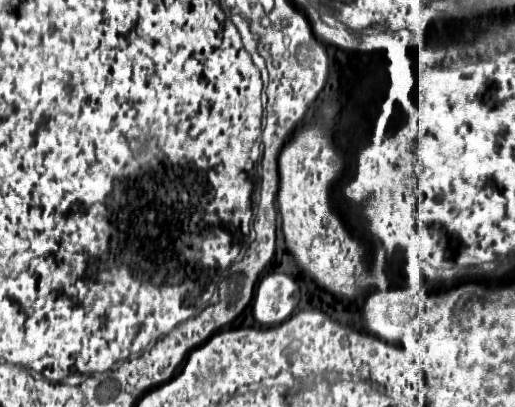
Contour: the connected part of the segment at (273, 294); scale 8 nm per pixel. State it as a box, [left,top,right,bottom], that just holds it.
[254,274,300,326]

